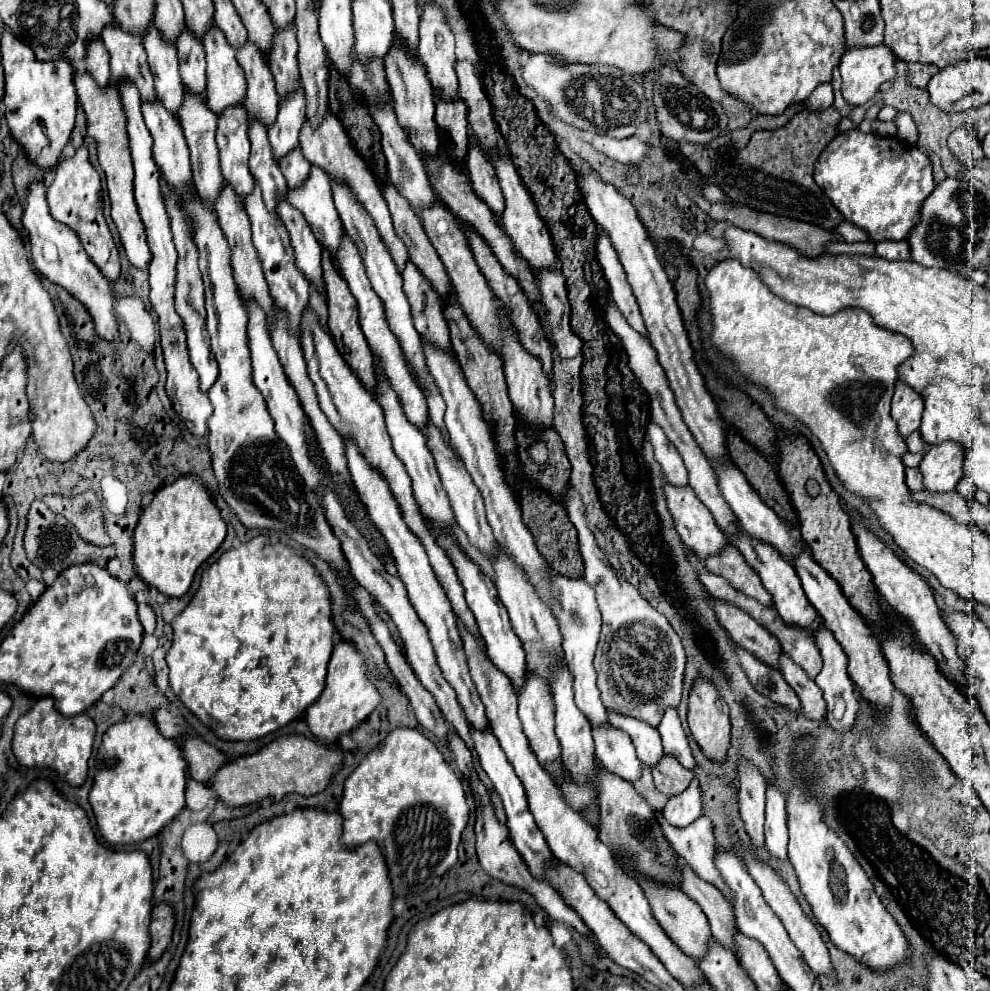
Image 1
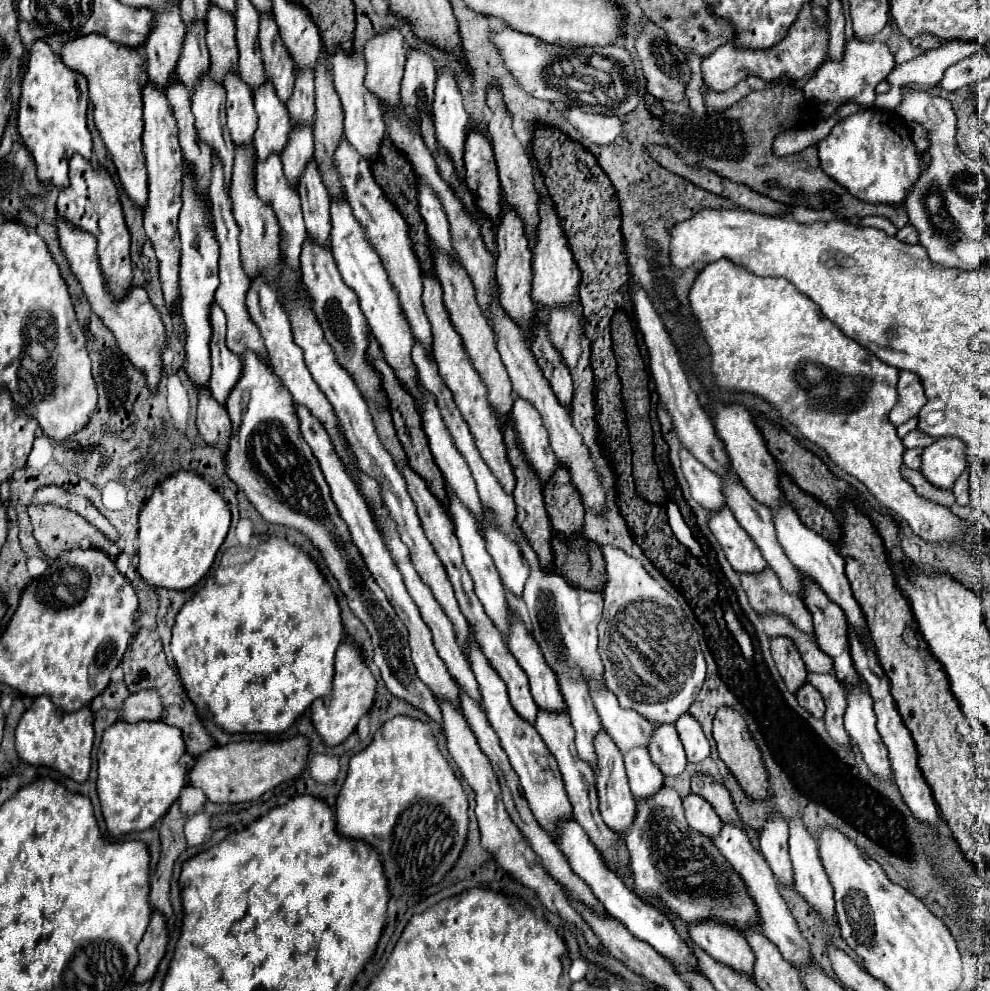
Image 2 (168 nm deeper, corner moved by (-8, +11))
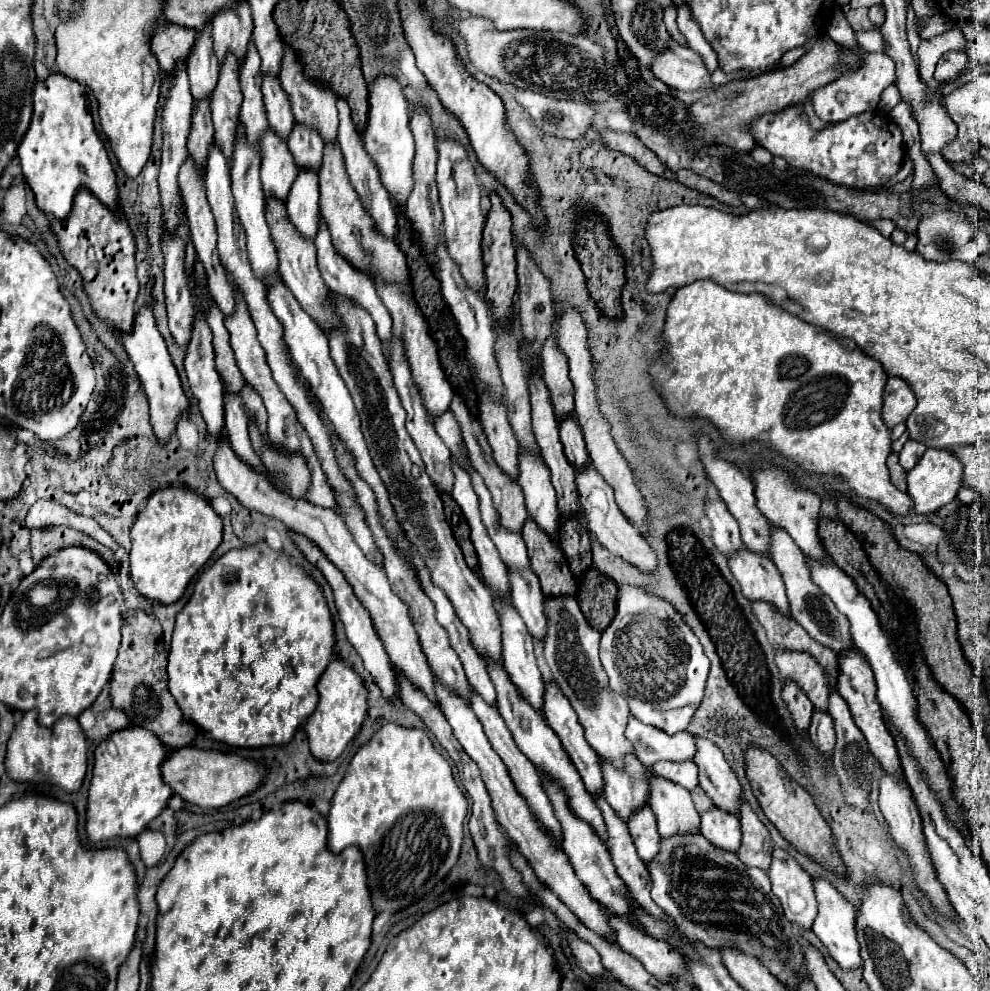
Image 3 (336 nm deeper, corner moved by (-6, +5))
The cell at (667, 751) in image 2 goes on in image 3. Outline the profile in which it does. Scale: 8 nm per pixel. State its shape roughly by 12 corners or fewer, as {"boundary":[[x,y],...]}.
{"boundary":[[656,762],[652,772],[686,790],[698,786],[698,766],[686,762]]}

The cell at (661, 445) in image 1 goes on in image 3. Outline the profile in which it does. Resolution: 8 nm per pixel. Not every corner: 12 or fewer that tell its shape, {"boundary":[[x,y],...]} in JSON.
{"boundary":[[708,496],[704,514],[712,540],[730,556],[744,546],[724,502]]}

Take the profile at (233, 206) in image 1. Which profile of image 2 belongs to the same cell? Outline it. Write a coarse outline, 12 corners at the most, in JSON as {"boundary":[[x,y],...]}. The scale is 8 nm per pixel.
{"boundary":[[250,282],[248,312],[272,372],[324,424],[350,468],[334,408],[312,380],[272,288]]}

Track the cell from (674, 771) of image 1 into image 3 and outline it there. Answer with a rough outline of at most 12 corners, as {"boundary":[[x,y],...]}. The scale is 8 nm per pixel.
{"boundary":[[748,804],[738,806],[746,866],[766,870],[772,842],[766,826]]}

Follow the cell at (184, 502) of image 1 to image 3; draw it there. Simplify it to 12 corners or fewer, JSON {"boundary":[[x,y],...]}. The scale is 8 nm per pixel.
{"boundary":[[190,488],[156,490],[130,532],[130,576],[176,602],[222,542]]}

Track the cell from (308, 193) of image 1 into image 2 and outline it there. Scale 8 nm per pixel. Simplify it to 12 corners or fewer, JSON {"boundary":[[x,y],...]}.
{"boundary":[[332,200],[332,254],[384,360],[420,410],[414,336],[348,202]]}

